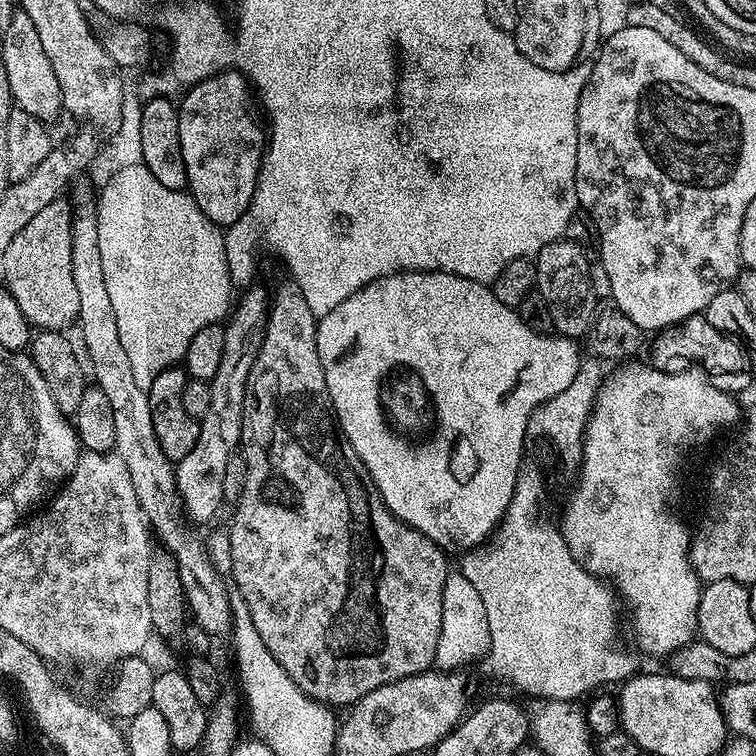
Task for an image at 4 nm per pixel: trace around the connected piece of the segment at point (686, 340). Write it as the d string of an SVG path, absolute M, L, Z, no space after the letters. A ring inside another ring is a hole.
M703 314L691 316L670 328L665 328L663 332L655 337L656 340L652 344L652 360L651 367L661 370L667 369L671 360L689 360L689 365L698 366L699 371L707 374L709 377L715 378L714 383L717 388L724 389L725 392L740 394L740 391L747 386L749 377L745 375L748 372L748 355L744 352L744 348L736 340L732 340L726 334L722 334L722 330L714 330L714 326L710 326L710 322Z

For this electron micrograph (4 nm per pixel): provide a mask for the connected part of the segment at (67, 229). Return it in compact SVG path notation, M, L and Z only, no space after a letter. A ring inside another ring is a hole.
M61 198L54 202L49 202L47 206L18 234L14 234L14 242L6 246L6 254L2 258L4 264L3 287L18 302L22 314L26 314L29 325L36 330L64 330L67 324L75 325L78 321L78 289L74 282L74 266L70 264L70 254L72 246L72 205L67 199Z

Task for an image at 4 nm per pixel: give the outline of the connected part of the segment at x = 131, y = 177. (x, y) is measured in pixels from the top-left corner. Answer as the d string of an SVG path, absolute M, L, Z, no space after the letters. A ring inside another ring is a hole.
M144 163L127 166L119 170L98 192L96 206L98 214L98 250L102 254L102 274L106 274L106 291L110 293L110 303L114 305L114 318L118 318L118 338L122 338L122 347L126 349L126 358L134 370L134 379L138 386L147 389L162 374L162 370L179 365L186 354L186 346L190 346L190 338L202 330L202 326L220 324L229 315L230 305L233 303L234 285L230 278L230 270L226 266L226 239L221 225L210 222L206 214L194 202L194 198L187 191L175 192L162 186L158 179L146 168Z

